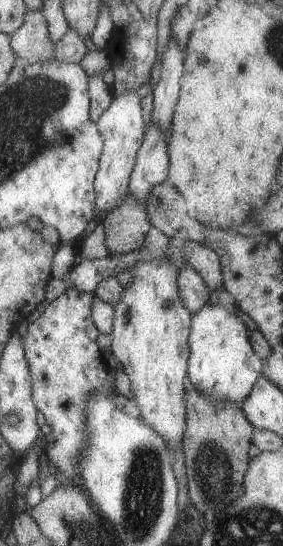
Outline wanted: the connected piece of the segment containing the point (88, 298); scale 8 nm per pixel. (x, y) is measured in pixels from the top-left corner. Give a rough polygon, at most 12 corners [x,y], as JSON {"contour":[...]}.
{"contour":[[69,286],[24,338],[45,454],[84,482],[91,393],[114,392],[94,293]]}

